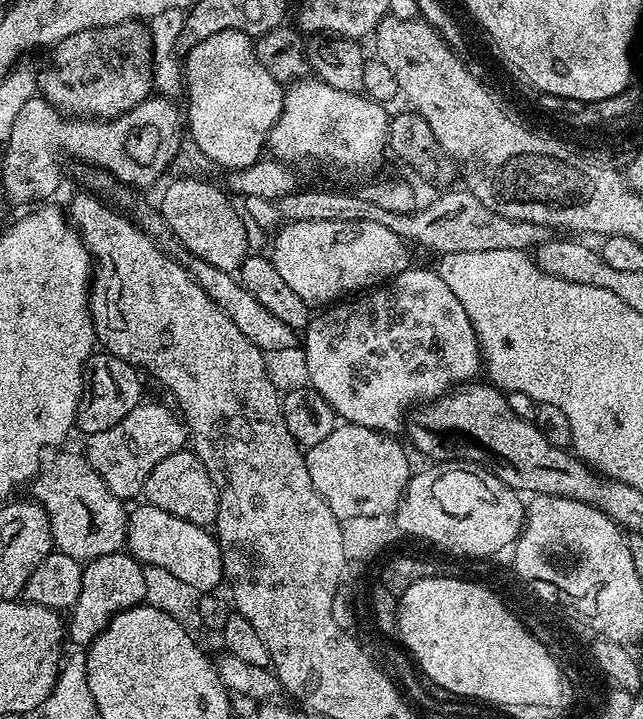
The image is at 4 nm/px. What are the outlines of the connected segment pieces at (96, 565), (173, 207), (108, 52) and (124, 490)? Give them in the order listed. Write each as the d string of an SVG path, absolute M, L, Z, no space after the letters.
M127 550L102 554L83 565L82 590L78 594L78 602L74 602L66 616L66 636L71 643L72 640L76 643L73 645L77 649L87 649L98 638L100 631L125 608L145 603L144 567Z
M192 176L170 180L163 185L165 188L160 196L158 210L172 233L180 239L182 246L186 246L186 250L202 258L202 262L210 262L210 266L218 266L218 270L223 272L235 273L241 262L250 255L250 248L249 225L238 211L237 205L236 208L232 205L233 197L221 185L220 189L208 180L195 180Z
M127 20L121 24L110 24L107 28L78 30L70 34L70 38L59 40L48 54L48 65L35 73L35 87L46 102L69 118L112 120L126 114L126 110L134 110L138 102L153 95L152 33L147 23Z
M142 402L130 410L122 422L110 426L110 430L98 430L87 437L86 455L90 466L119 500L135 501L143 493L146 478L150 478L150 470L154 470L162 458L170 458L170 454L185 451L190 433L183 419L169 408L164 404Z

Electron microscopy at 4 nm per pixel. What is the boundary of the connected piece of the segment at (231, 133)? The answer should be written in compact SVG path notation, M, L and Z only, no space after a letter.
M228 29L222 30L221 33L213 34L208 38L198 42L198 46L194 46L187 54L186 59L182 64L184 70L184 78L186 81L186 96L188 92L188 112L186 108L186 128L192 131L192 140L196 143L196 148L208 160L213 160L218 167L224 168L223 170L231 170L233 168L245 168L261 159L262 153L265 151L268 143L268 135L274 126L274 122L278 122L278 114L282 114L282 102L284 101L284 88L282 84L275 80L274 76L262 66L256 57L256 45L254 40L238 30Z

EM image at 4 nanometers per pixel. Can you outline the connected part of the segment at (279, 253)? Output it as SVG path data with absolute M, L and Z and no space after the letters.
M293 220L285 223L276 234L270 251L272 264L278 274L282 274L286 286L290 286L290 290L294 290L294 294L298 294L298 298L305 300L309 306L328 306L341 298L371 290L410 266L409 245L394 234L394 230L378 226L378 222Z

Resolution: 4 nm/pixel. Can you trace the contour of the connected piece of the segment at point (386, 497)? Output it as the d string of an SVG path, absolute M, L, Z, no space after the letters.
M340 422L322 442L307 449L304 461L310 482L340 521L359 515L395 513L414 472L408 465L403 446L396 439L395 435L373 428Z

